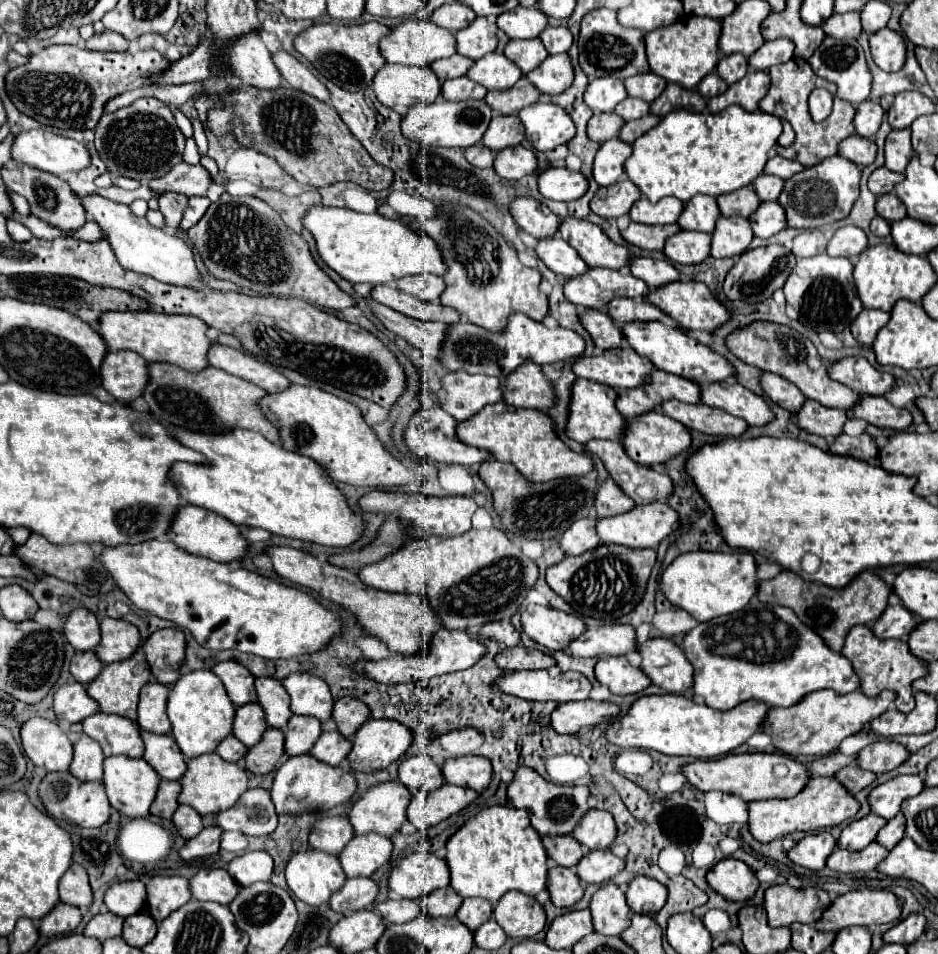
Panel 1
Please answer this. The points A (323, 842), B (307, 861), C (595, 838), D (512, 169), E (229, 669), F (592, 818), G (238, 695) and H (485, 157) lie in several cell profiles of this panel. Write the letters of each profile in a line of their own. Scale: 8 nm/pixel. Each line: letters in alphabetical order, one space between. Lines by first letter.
A
B
C F
D
E G
H

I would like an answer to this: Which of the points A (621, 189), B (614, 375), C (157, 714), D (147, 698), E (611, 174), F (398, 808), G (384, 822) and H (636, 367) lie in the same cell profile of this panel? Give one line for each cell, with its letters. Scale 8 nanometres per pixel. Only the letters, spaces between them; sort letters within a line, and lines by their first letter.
A
B H
C D
E
F G

